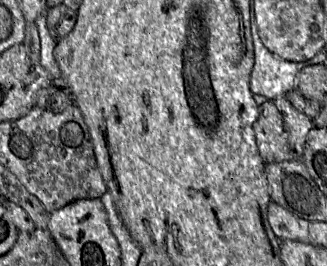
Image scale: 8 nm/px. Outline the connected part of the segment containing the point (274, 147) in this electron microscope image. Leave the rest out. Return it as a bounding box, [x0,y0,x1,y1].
[253,100,301,164]

